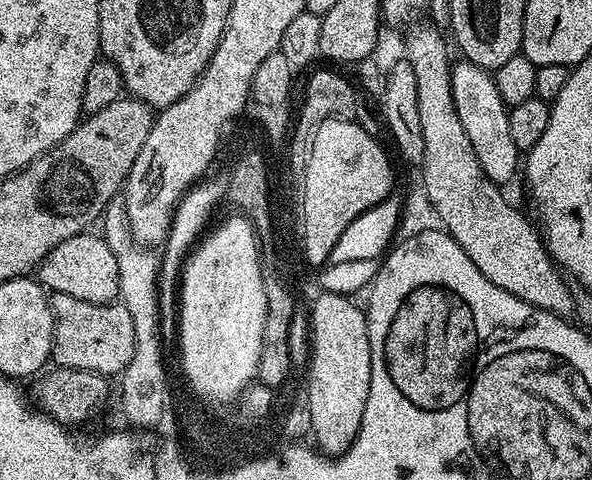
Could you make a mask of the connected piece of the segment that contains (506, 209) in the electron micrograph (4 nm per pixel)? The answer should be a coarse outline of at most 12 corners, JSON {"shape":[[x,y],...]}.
{"shape":[[432,23],[406,31],[419,180],[479,274],[572,317],[542,235],[483,174]]}

